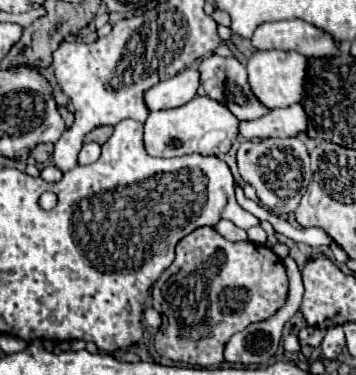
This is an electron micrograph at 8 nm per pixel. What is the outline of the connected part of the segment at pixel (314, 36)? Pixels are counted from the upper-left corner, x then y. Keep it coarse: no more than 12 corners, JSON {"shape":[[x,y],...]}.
{"shape":[[302,19],[262,23],[256,49],[334,57],[340,43]]}

